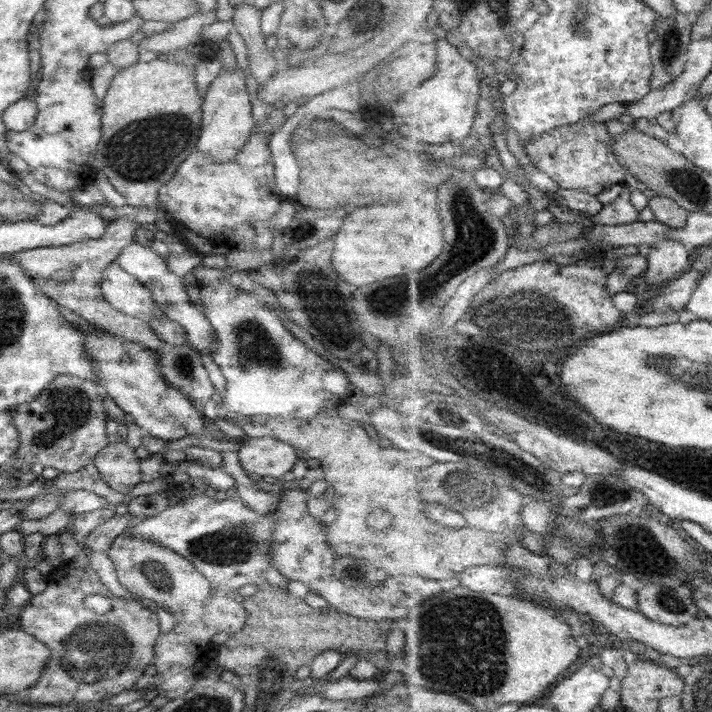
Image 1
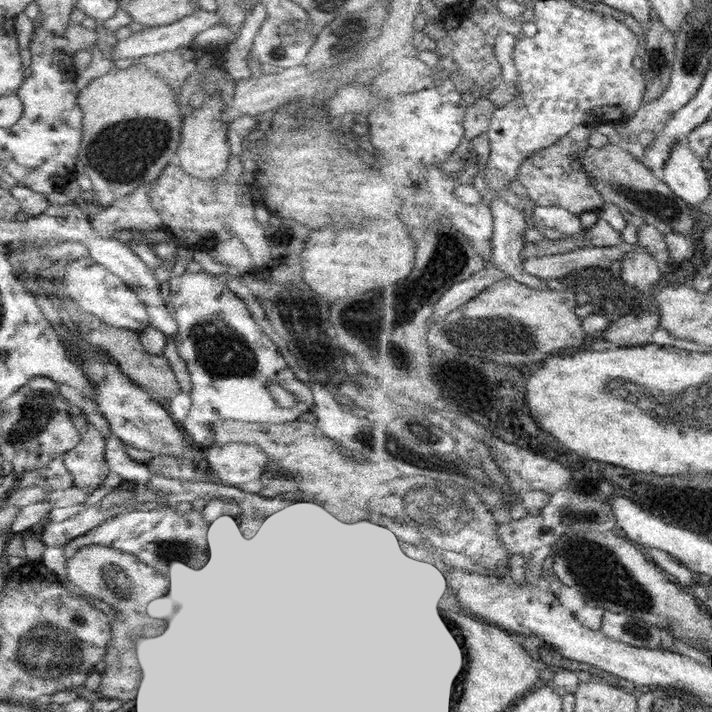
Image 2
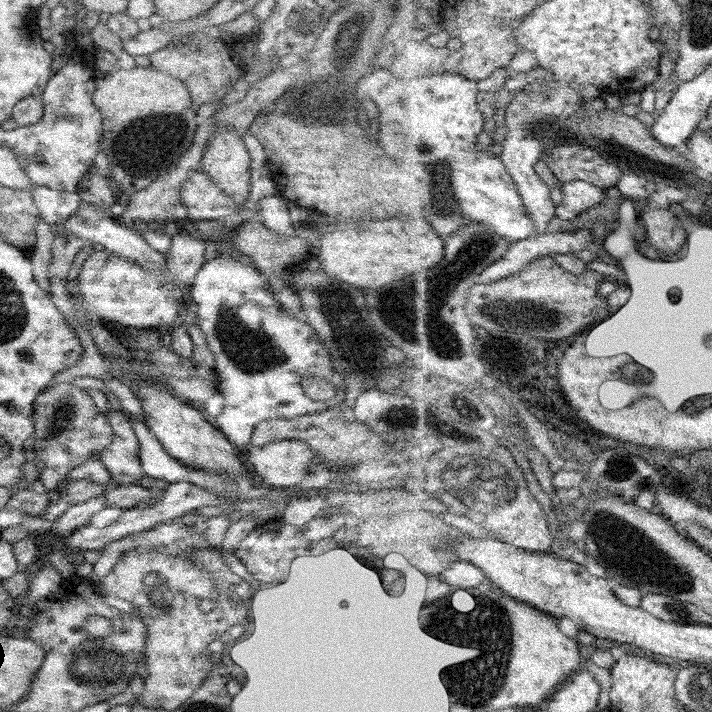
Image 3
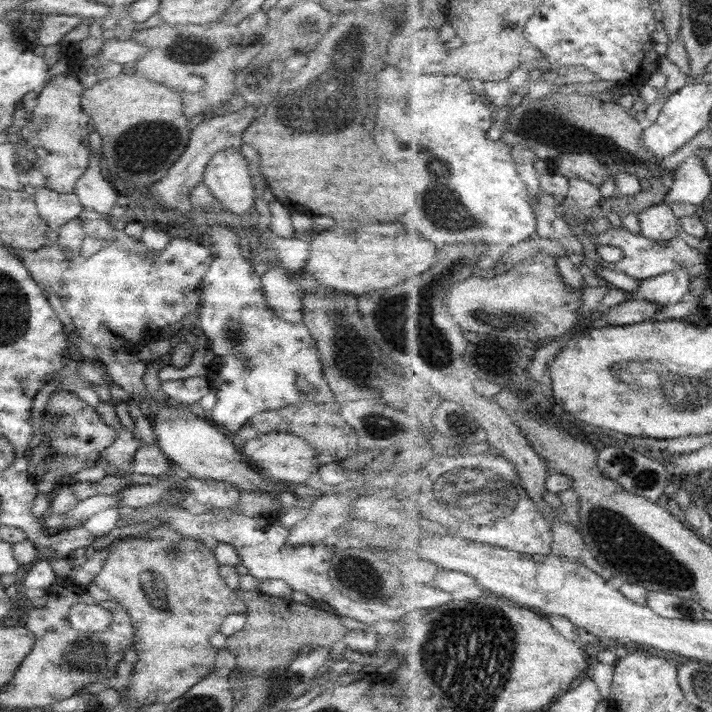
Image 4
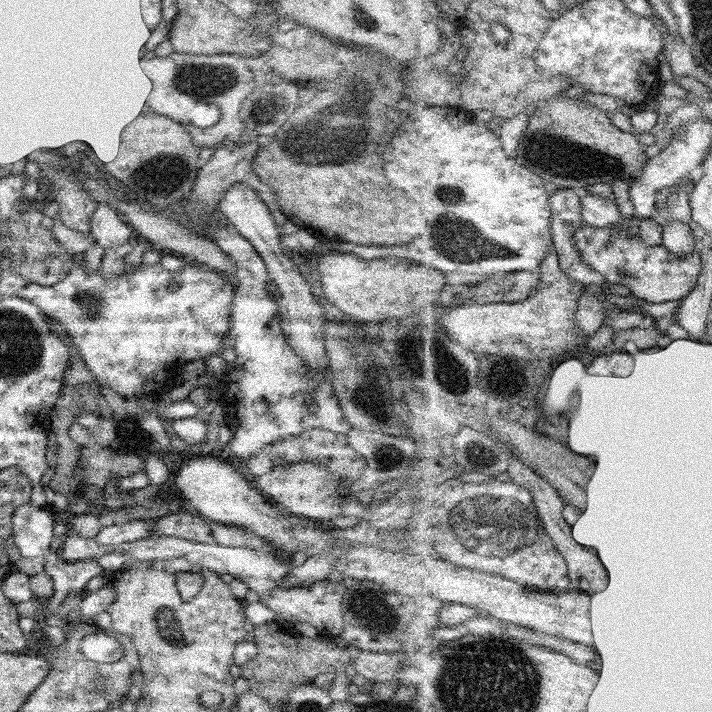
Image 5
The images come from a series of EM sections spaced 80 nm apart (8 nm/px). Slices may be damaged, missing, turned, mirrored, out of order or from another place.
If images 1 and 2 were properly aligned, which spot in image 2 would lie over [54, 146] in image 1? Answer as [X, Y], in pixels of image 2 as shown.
[35, 143]

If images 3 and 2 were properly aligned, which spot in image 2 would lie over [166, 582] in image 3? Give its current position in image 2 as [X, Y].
[125, 576]

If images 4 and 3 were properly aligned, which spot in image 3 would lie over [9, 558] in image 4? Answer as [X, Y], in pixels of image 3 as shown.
[15, 562]

